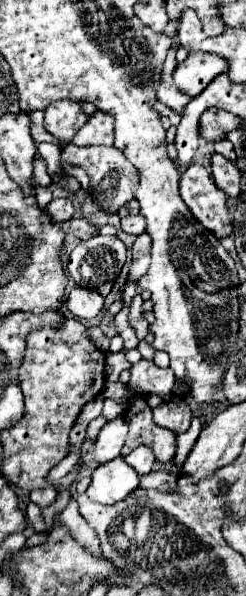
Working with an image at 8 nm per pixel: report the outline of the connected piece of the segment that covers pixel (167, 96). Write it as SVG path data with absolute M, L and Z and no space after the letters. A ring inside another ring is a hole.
M175 47L169 49L167 53L167 59L165 59L165 69L161 73L161 85L159 85L159 101L165 103L167 107L171 107L175 113L183 115L183 109L185 105L191 101L191 97L187 97L185 93L181 93L177 89L177 85L173 83L173 71L177 67L177 61L175 61Z

